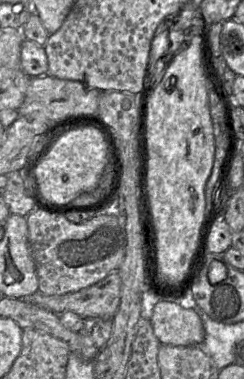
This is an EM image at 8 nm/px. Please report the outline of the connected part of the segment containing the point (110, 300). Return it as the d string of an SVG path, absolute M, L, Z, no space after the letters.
M117 270L99 282L77 292L45 295L37 291L22 300L56 314L74 312L83 318L113 319L120 304L120 294L121 278Z

